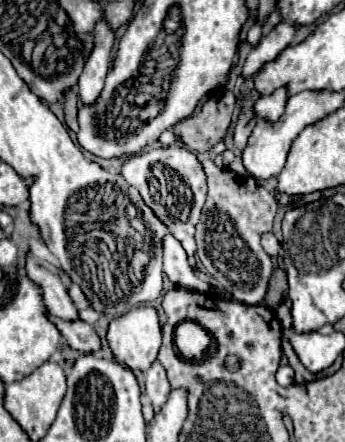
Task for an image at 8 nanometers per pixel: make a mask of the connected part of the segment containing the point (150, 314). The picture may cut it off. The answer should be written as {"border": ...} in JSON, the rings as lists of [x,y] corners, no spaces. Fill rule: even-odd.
{"border":[[[142,304],[124,312],[118,318],[112,318],[108,328],[108,344],[120,364],[128,366],[130,370],[146,370],[156,360],[162,344],[162,328],[156,308],[152,308],[150,304]]]}

